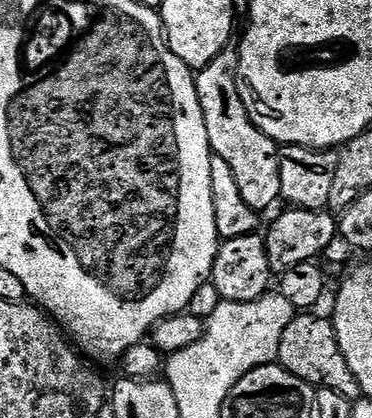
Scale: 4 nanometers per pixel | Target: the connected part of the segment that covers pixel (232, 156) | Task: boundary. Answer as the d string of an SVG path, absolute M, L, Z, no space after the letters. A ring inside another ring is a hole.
M227 46L205 68L198 71L195 76L196 92L202 105L202 117L213 155L222 157L222 161L230 165L234 181L238 181L238 190L242 192L246 205L250 205L250 209L258 213L264 213L267 207L274 206L280 199L280 152L276 140L257 129L252 123L250 113L246 113L236 74L239 64L239 50L235 46Z

